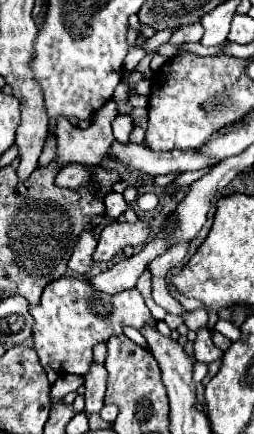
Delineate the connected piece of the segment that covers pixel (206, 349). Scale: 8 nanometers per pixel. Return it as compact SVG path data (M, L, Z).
M205 327L197 329L197 339L193 341L193 351L195 351L195 359L197 361L205 361L205 363L211 363L211 361L217 361L217 359L223 357L223 351L219 351L213 345L211 333Z

